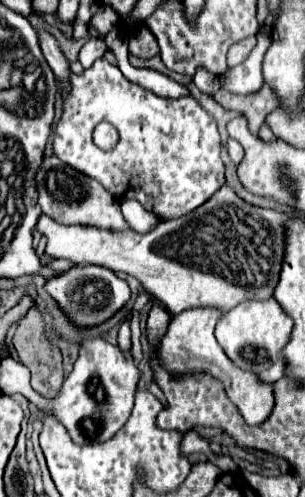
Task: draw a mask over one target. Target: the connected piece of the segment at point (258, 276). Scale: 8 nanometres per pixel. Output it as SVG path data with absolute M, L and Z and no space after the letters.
M227 184L221 186L205 204L195 208L193 212L173 218L167 222L159 222L151 232L137 234L133 230L125 232L103 232L97 228L83 226L61 226L55 224L49 216L41 216L37 222L37 230L47 236L45 256L49 260L67 258L77 264L97 264L109 270L119 270L131 274L141 282L141 286L159 298L171 314L179 314L189 308L213 306L223 308L225 312L241 304L243 300L265 300L273 296L275 284L279 282L279 268L283 262L283 222L285 216L277 210L257 208L241 200L233 188Z

